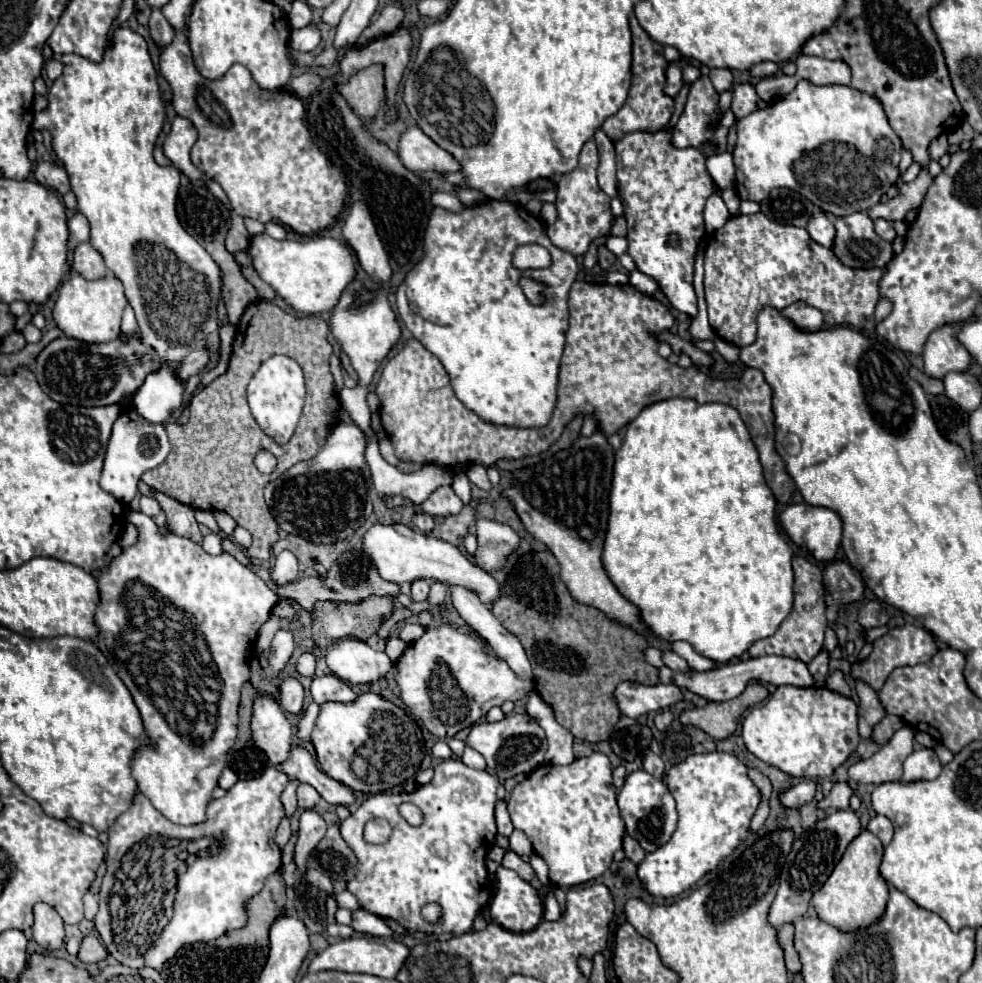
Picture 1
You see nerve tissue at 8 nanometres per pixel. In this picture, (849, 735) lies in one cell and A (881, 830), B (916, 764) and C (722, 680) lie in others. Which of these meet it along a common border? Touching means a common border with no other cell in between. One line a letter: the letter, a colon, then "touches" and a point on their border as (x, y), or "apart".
A: apart
B: apart
C: touches (794, 686)

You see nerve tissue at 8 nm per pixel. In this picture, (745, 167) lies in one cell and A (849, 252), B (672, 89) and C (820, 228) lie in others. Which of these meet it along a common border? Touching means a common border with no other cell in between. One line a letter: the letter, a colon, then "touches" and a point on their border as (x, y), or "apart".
A: touches (850, 213)
B: apart
C: touches (826, 213)

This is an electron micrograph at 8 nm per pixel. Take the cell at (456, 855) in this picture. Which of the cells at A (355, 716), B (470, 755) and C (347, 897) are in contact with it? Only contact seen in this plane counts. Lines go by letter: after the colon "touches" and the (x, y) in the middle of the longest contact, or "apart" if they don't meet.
A: touches (381, 792)
B: touches (471, 767)
C: touches (356, 896)

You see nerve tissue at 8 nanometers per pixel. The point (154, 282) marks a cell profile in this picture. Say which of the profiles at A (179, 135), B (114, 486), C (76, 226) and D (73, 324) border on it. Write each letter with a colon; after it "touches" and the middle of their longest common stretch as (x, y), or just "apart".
A: touches (177, 169)
B: touches (146, 419)
C: touches (87, 221)
D: touches (122, 286)

